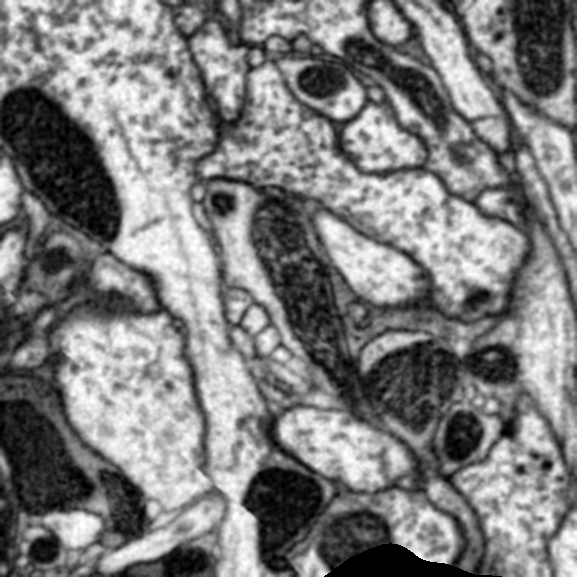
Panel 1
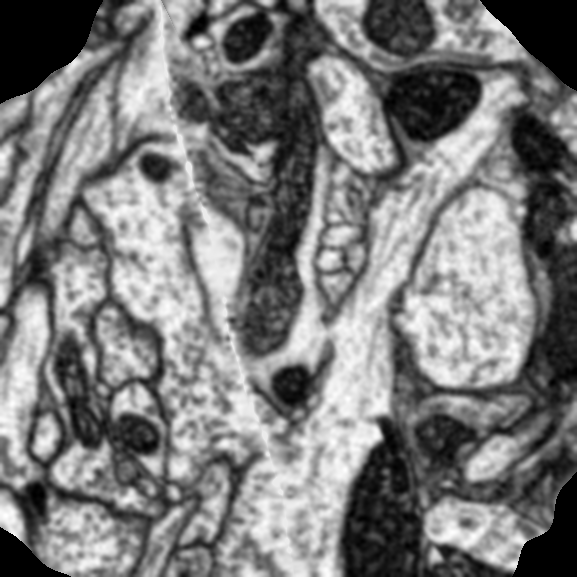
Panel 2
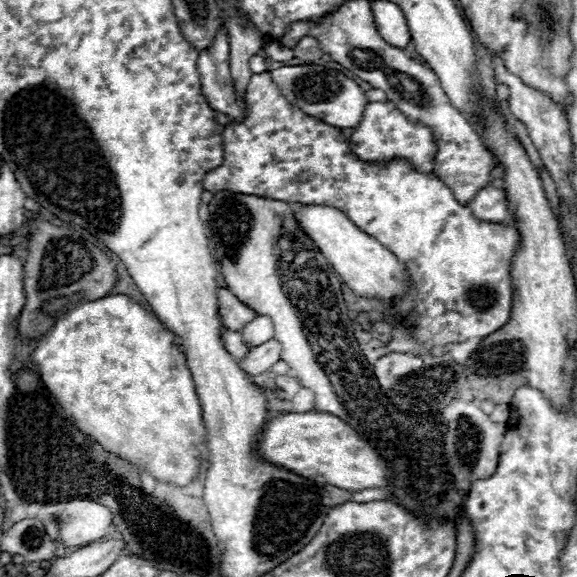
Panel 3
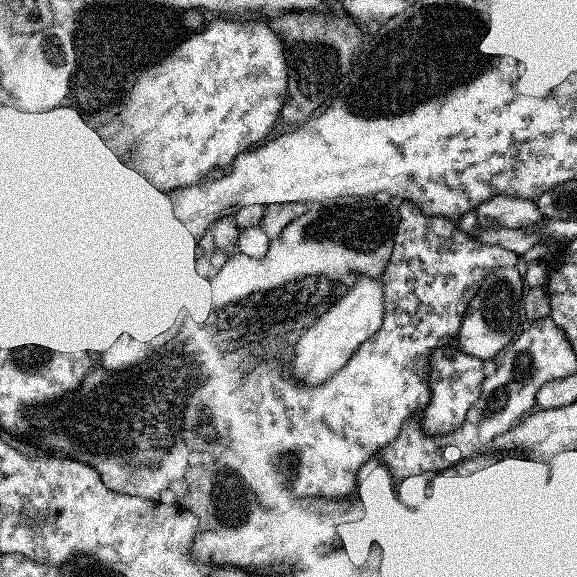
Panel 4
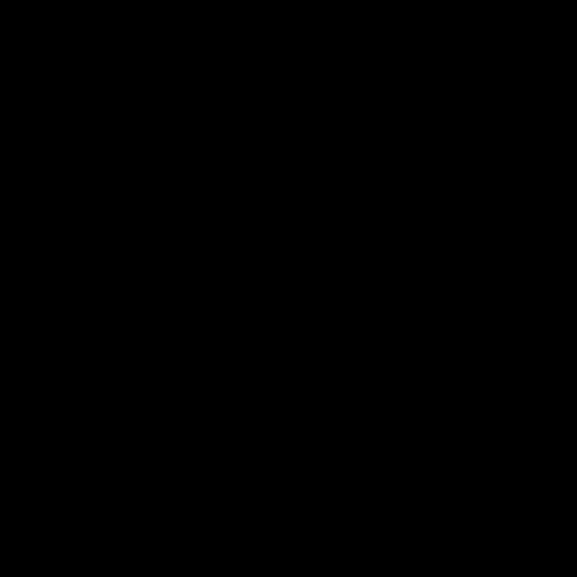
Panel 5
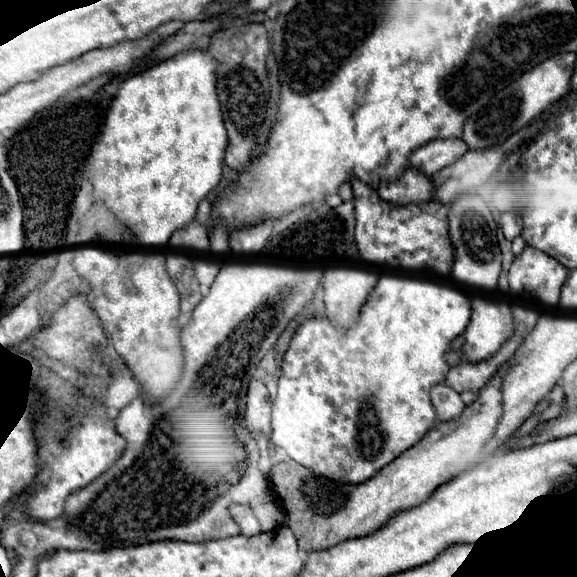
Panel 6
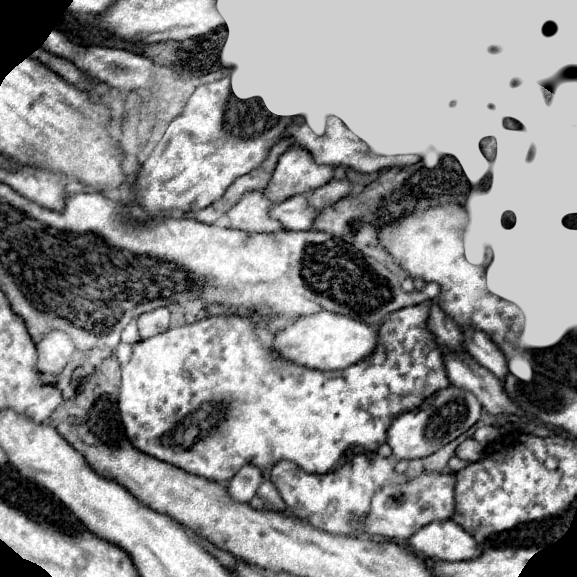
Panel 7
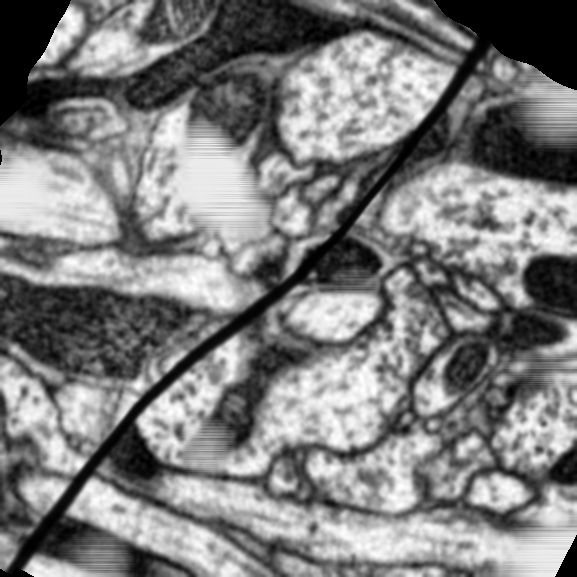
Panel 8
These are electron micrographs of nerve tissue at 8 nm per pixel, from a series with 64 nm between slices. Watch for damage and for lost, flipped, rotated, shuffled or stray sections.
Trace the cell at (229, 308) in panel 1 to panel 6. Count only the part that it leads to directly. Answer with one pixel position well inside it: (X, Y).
(245, 243)

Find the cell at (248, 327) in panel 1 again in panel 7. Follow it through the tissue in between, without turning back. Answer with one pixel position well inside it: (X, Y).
(296, 214)

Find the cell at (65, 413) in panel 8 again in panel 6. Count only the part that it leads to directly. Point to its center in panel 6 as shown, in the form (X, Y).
(243, 517)

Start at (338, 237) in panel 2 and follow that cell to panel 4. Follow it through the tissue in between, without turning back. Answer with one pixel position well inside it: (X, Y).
(225, 232)

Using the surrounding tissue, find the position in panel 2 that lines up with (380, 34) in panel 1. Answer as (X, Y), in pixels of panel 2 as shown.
(60, 427)

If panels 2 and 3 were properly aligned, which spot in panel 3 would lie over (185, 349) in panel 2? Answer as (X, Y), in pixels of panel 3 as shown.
(343, 183)

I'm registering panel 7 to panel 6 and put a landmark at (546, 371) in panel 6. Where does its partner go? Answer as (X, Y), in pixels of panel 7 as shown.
(308, 564)

